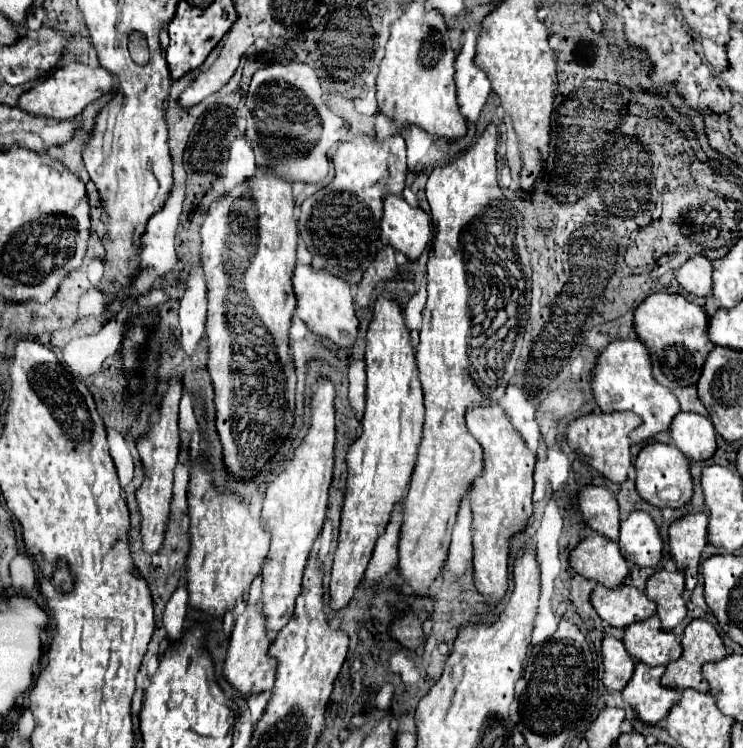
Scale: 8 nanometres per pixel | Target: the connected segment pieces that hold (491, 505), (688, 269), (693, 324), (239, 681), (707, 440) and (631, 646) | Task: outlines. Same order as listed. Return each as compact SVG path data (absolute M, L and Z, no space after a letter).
M498 401L474 405L466 413L470 433L484 449L482 475L470 487L474 513L474 581L484 601L498 603L508 589L508 547L514 533L522 531L532 515L532 471L536 455L504 415Z
M694 255L676 271L678 283L696 297L708 297L708 293L712 293L712 275L712 261L702 255Z
M652 293L634 311L634 329L652 357L654 379L668 389L696 385L708 353L716 347L708 339L706 311L678 293Z
M246 603L244 611L236 619L236 625L234 625L234 631L230 637L228 655L224 661L224 677L240 691L240 695L248 697L252 693L268 691L274 687L278 661L268 655L268 647L270 647L270 639L268 639L266 617L262 613L262 607L260 607L260 603L258 605Z
M678 413L670 425L670 435L674 445L692 461L710 459L718 447L712 421L698 413Z
M656 615L628 625L622 641L636 661L644 661L652 667L668 665L682 655L678 637L672 631L664 631Z

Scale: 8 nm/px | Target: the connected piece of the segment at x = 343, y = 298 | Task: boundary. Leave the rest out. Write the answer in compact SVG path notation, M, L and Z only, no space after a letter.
M296 263L294 275L294 293L298 299L296 313L298 317L318 335L328 337L340 347L350 347L356 341L358 333L358 319L356 319L356 309L354 309L354 297L352 289L346 279L336 277L328 273L326 269L314 269L310 263Z

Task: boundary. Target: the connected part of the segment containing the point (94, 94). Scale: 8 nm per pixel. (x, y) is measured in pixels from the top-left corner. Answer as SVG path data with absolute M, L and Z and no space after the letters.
M68 63L68 65L56 67L36 87L24 91L24 95L18 101L18 107L28 111L28 113L36 113L36 115L44 115L44 117L54 117L58 121L74 119L92 101L96 101L102 95L108 95L112 91L114 91L112 89L112 75L106 69L102 69L100 65L92 67L92 65L86 65L86 63Z

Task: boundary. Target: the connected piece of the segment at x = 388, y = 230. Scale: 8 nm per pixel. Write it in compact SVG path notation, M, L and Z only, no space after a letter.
M400 195L384 197L380 239L392 245L408 259L418 259L430 239L430 219L420 207L412 207Z

